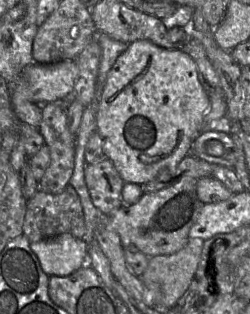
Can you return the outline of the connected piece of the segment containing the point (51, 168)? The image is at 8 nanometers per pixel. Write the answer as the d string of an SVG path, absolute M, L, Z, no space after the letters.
M60 103L42 105L42 121L38 127L50 151L50 164L39 182L39 188L52 194L60 194L69 185L75 166L76 136L71 133L66 108Z

